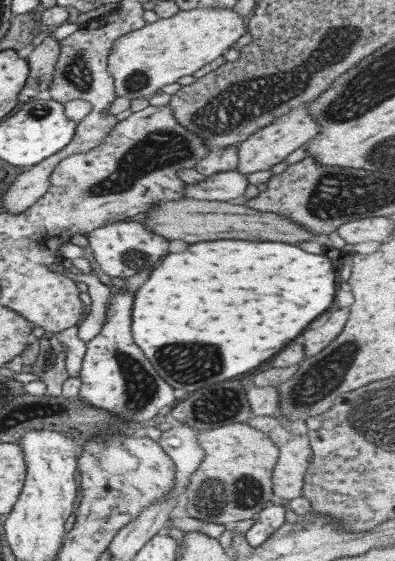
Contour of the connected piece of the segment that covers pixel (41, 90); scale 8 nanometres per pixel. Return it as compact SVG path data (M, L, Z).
M50 34L25 57L28 75L22 91L18 93L18 105L35 99L48 99L48 86L52 79L52 70L60 53L59 41Z

